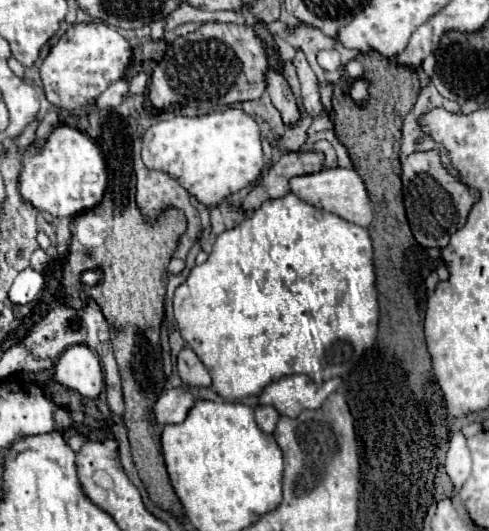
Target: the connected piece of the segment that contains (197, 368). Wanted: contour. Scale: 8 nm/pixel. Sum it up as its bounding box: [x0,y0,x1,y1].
[176,348,210,386]

